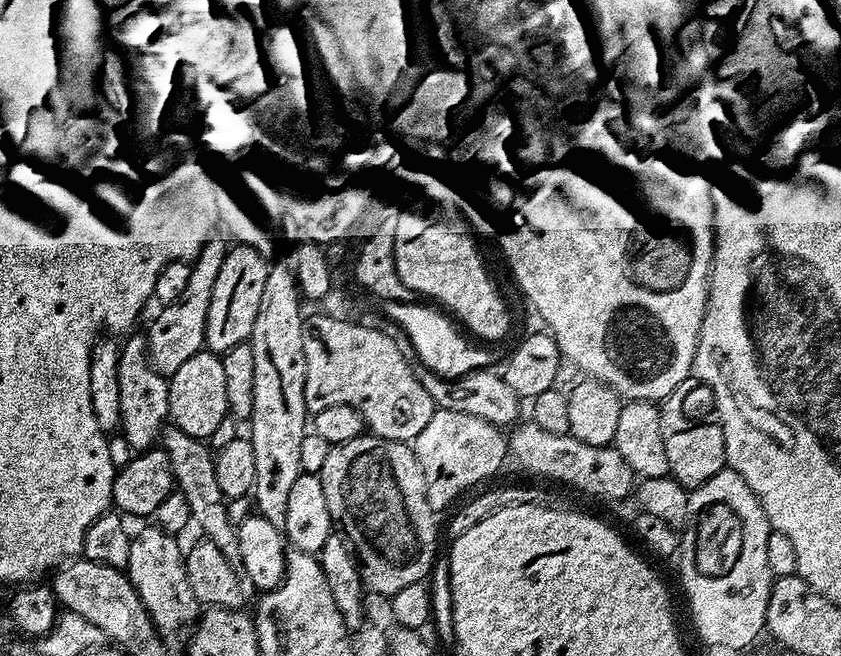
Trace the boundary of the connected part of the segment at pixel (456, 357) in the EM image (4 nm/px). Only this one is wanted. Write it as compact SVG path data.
M387 300L383 303L384 312L404 330L409 338L409 345L415 350L419 359L436 375L455 379L458 376L485 369L492 362L495 363L496 357L494 358L490 351L470 346L464 339L460 338L450 324L451 319L447 315L435 307L432 309L412 303Z

